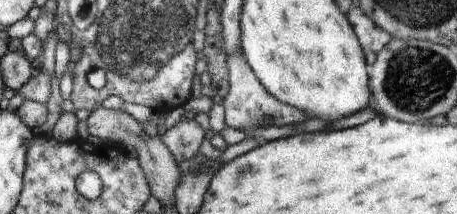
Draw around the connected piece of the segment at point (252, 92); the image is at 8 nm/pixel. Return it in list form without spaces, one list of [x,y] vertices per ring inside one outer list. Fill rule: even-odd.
[[[237,48],[235,52],[231,52],[226,59],[226,66],[228,69],[228,82],[230,90],[227,97],[224,98],[223,108],[225,110],[225,124],[227,127],[236,130],[246,130],[252,128],[267,128],[269,126],[285,126],[295,125],[305,120],[314,119],[309,114],[281,104],[275,96],[271,96],[267,90],[262,86],[261,82],[255,77],[253,70],[247,64],[242,48]]]

